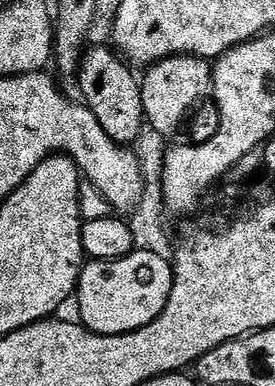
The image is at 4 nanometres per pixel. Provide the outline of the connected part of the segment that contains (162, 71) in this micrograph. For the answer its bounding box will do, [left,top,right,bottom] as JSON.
[140,54,212,136]

